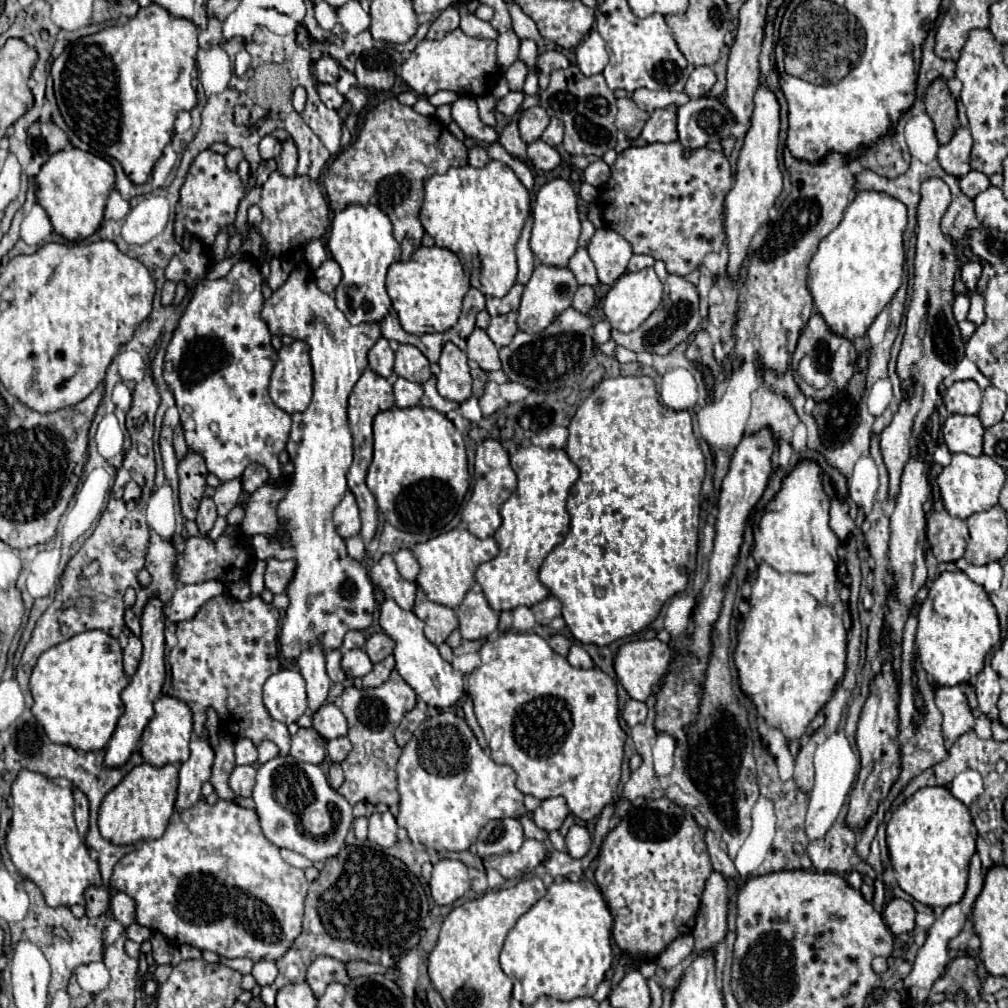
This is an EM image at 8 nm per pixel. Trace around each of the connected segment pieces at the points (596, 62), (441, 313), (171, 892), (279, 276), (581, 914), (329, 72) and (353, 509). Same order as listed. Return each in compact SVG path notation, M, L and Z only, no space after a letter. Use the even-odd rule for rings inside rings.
M591 30L589 36L577 46L575 50L576 65L585 76L595 76L601 74L609 54L607 54L607 46L605 40L599 36L599 32Z
M421 246L409 260L395 262L387 272L387 292L405 332L423 336L427 332L445 332L461 316L461 300L471 288L459 258L447 248Z
M199 800L199 804L183 810L183 812L173 812L171 820L169 820L169 826L165 830L165 834L157 840L145 840L141 842L133 852L129 852L127 856L123 856L113 874L111 874L111 882L109 886L117 892L125 892L127 896L131 896L135 900L135 906L137 906L137 922L153 932L161 932L167 936L167 940L171 944L191 944L199 950L211 950L211 952L217 952L219 956L223 958L239 958L239 956L247 956L251 958L253 962L259 962L259 960L279 960L287 950L289 946L293 944L293 940L299 936L301 932L301 922L303 922L303 902L305 902L305 896L307 896L307 878L303 876L303 870L287 864L281 854L279 854L279 848L275 848L261 832L259 828L259 820L257 820L257 814L255 810L249 810L249 808L241 808L237 806L235 802L231 800L217 800L215 804L207 804L205 800Z
M273 258L273 260L271 260L271 276L269 276L269 280L267 280L269 288L271 288L271 290L277 290L277 288L281 288L281 286L285 284L285 280L287 280L287 274L281 270L279 260Z
M589 880L553 882L547 888L547 894L517 920L517 924L505 938L501 950L501 968L507 976L513 978L513 998L519 1000L523 1006L529 1006L543 994L557 1000L593 996L613 962L611 928L613 928L611 912L599 888L593 882Z
M323 56L313 64L313 76L317 82L335 84L339 78L339 64L331 56Z
M349 490L345 492L343 500L333 510L333 524L335 524L337 534L341 538L351 538L351 536L359 534L359 530L361 530L359 508L357 508L357 502Z

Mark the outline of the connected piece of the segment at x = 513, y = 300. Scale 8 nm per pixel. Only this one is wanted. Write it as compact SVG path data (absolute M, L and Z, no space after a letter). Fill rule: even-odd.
M515 284L509 290L507 296L503 296L503 298L487 298L487 312L491 316L497 316L497 314L507 314L511 310L517 310L519 300L521 300L521 292L523 292L523 286Z

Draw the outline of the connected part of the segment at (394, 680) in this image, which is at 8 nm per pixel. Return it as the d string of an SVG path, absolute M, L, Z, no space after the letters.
M393 670L391 678L377 686L377 688L345 688L341 694L341 710L345 718L349 720L349 740L353 744L353 750L349 756L341 762L345 772L345 782L337 790L351 806L357 802L369 802L369 804L387 804L393 806L399 802L397 794L397 776L395 766L401 756L401 748L393 740L393 732L399 726L401 718L415 706L417 696L415 690Z

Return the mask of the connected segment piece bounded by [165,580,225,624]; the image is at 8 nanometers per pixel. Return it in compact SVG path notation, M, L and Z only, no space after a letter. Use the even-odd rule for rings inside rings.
M207 580L203 584L185 584L183 588L177 588L165 616L169 622L183 622L195 616L195 612L201 608L201 604L207 600L207 588L209 588L209 598L223 594L225 586L219 580Z

